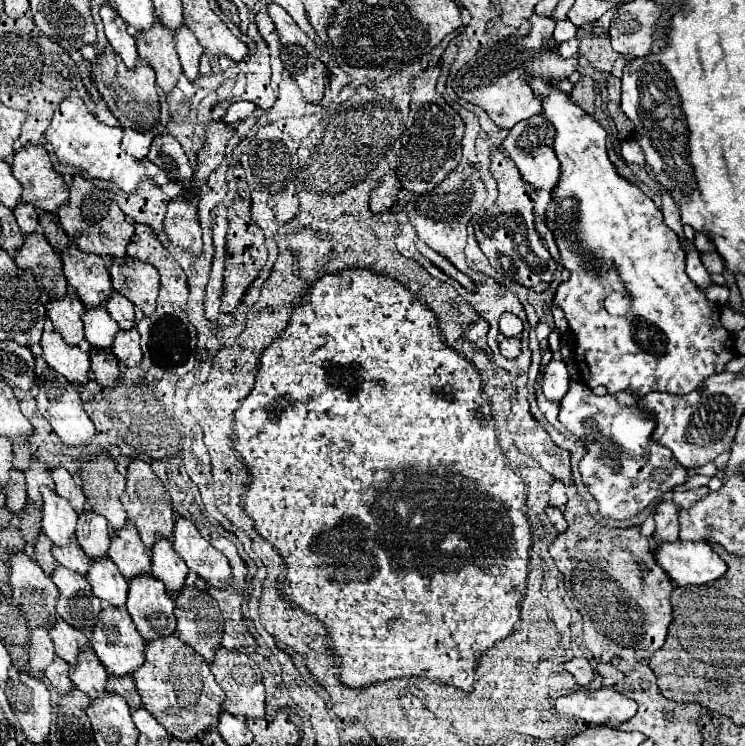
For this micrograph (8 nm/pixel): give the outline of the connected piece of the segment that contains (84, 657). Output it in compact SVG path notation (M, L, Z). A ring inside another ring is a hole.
M88 646L86 650L80 652L78 656L78 666L70 670L70 680L74 686L88 694L92 700L106 696L106 682L108 682L108 672L96 658L94 650Z

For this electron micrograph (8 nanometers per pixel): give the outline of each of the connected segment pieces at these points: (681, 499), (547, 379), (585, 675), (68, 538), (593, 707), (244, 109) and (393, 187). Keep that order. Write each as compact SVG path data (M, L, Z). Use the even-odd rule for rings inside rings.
M702 486L702 488L696 488L696 490L686 490L686 492L676 492L672 498L674 498L674 502L678 504L678 506L690 506L690 504L694 504L698 498L702 498L702 496L706 496L710 492L710 488L708 486Z
M552 358L550 364L546 366L542 390L550 402L560 402L560 398L564 398L564 394L568 394L570 378L568 378L568 370L562 360Z
M572 658L568 664L566 664L566 670L576 678L576 682L580 686L588 686L592 680L594 680L594 670L590 666L590 662L586 658Z
M42 488L42 496L44 496L44 506L42 506L42 530L44 530L44 534L56 546L68 546L72 540L76 540L78 514L54 490Z
M600 688L596 692L578 690L558 698L556 710L570 718L580 718L588 724L606 724L608 720L630 720L636 714L636 702L612 688Z
M234 102L230 108L228 108L228 114L224 116L224 122L228 124L234 124L234 122L240 122L244 118L248 118L250 114L256 112L256 104L252 102Z
M388 172L382 178L380 186L376 186L376 190L372 190L372 194L370 194L370 210L372 212L388 212L396 204L400 190L402 190L400 180L396 178L394 172Z

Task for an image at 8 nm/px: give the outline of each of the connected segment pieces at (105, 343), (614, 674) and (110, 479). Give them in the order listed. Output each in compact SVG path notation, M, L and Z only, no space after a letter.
M100 306L96 310L86 310L84 314L84 336L96 350L112 350L112 342L118 334L118 324L108 316L106 308Z
M598 664L596 666L596 672L604 678L602 680L604 686L614 686L614 684L618 684L622 680L622 672L616 670L612 664Z
M96 454L80 470L80 480L90 508L104 516L112 530L122 530L126 524L126 512L122 508L120 496L124 492L126 480L116 470L112 460Z

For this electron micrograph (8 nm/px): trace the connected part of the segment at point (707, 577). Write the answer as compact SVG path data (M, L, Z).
M668 542L656 550L656 562L678 584L706 584L726 574L726 562L708 542Z

